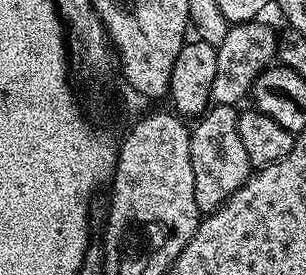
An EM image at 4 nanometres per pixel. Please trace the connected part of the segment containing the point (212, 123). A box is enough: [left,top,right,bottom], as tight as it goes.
[189,105,251,213]

